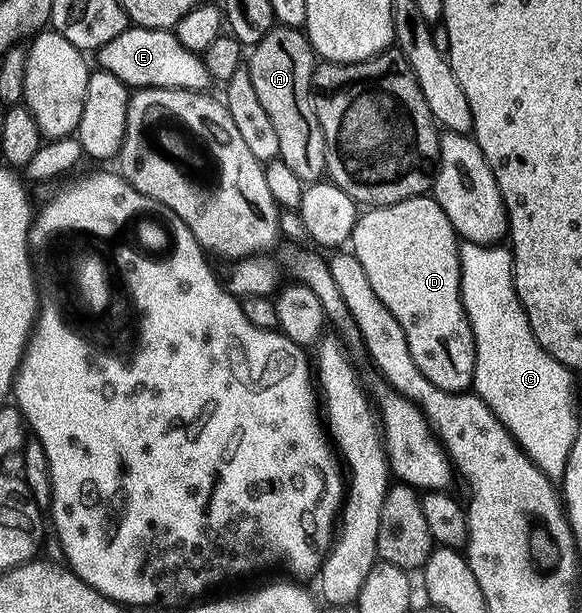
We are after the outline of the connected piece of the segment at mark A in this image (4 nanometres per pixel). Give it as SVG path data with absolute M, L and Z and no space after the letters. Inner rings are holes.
M274 24L271 31L267 31L267 35L263 35L263 39L259 39L259 43L252 46L247 53L247 68L251 75L251 83L255 86L255 91L259 95L260 101L263 102L263 107L267 111L267 116L271 118L271 124L275 127L276 134L279 135L279 151L280 158L298 176L300 181L312 183L320 181L326 176L325 171L325 140L323 139L323 131L319 127L319 119L315 115L315 107L313 106L313 71L315 68L315 54L313 46L309 43L309 38L305 36L301 29L292 29L286 25Z

